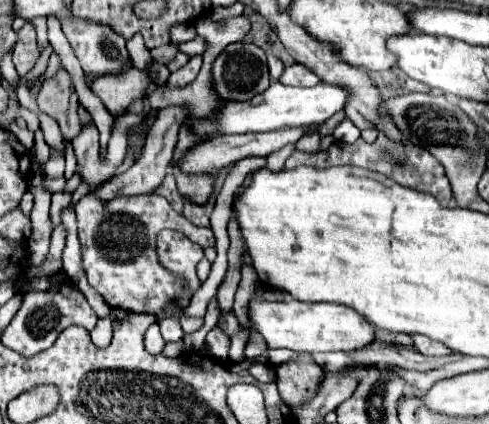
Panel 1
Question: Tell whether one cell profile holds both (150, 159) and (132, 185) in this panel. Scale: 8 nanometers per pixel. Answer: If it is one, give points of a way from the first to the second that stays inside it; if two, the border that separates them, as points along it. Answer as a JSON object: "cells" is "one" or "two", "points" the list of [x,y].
{"cells":"one","points":[[137,175]]}

